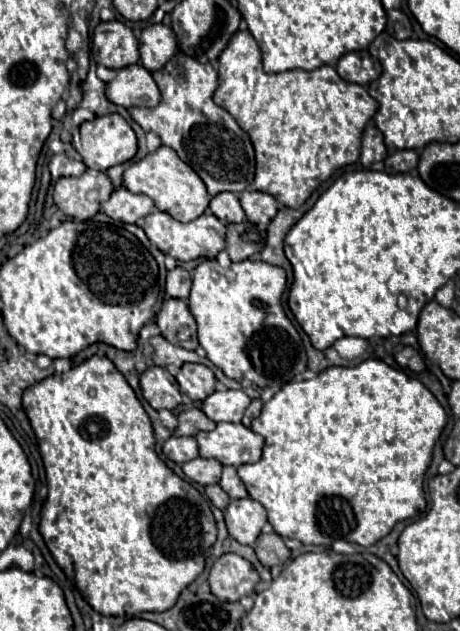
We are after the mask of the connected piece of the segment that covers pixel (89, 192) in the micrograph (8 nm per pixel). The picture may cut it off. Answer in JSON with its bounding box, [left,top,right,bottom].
[55,170,113,220]

